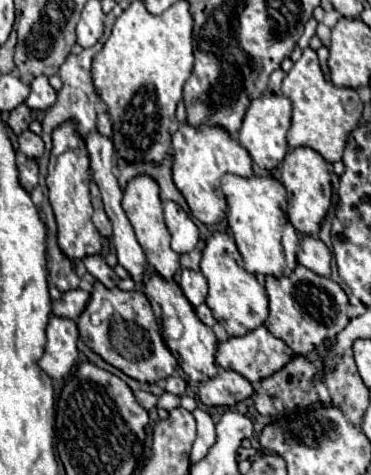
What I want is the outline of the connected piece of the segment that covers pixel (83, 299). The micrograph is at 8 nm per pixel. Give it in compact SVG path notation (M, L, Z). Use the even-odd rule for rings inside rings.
M74 289L62 295L60 301L54 301L52 305L52 313L60 315L60 317L70 317L70 319L78 319L80 313L86 309L90 301L90 293L84 289Z

